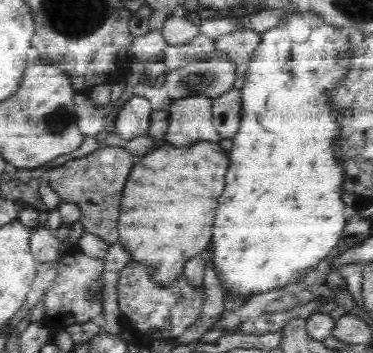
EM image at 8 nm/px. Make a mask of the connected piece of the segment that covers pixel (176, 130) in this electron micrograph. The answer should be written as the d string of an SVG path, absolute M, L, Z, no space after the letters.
M204 94L173 100L169 110L169 128L163 135L164 142L178 147L199 140L219 142L220 136L212 124L212 100Z

